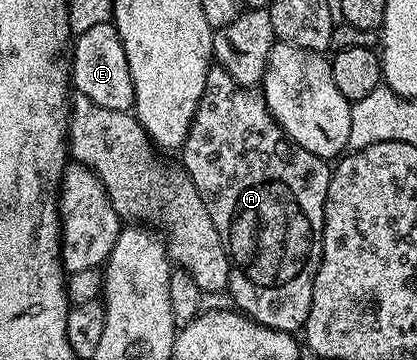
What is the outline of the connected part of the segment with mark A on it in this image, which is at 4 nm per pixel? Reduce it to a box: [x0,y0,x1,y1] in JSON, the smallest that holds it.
[181,66,332,333]

